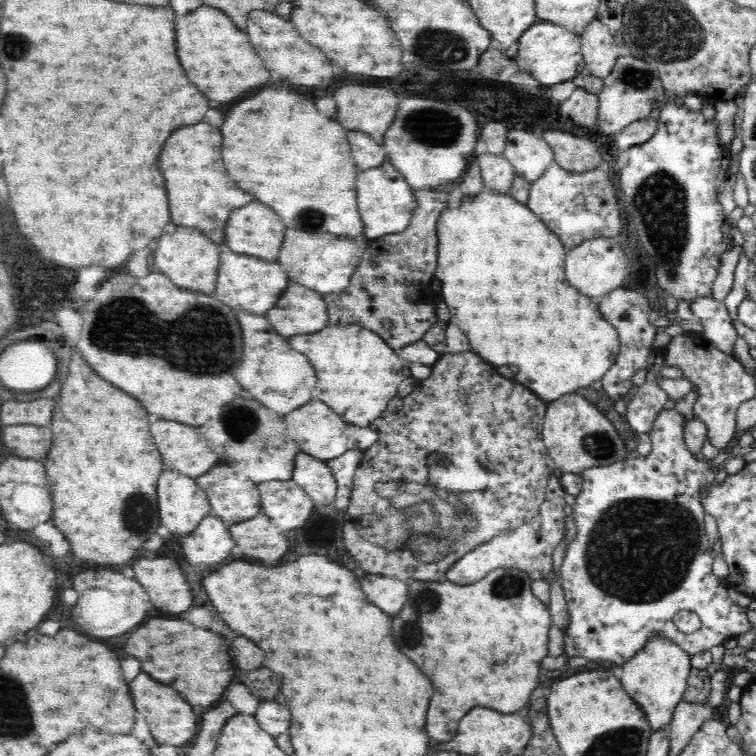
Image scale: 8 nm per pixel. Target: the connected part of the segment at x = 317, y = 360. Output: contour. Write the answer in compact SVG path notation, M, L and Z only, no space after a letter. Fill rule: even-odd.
M328 324L315 333L302 333L286 339L294 350L308 356L316 371L312 396L328 404L348 424L370 426L396 396L398 385L405 377L401 371L406 363L396 351L379 334L357 324Z

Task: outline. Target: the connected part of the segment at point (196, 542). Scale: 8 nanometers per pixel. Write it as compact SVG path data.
M218 516L202 517L191 533L180 537L184 558L194 564L214 564L232 556L236 549L228 526Z

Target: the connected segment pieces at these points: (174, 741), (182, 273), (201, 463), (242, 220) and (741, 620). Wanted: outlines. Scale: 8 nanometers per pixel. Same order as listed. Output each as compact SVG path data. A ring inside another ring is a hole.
M140 672L134 680L130 680L128 688L130 688L136 710L142 712L142 716L146 718L156 742L177 747L184 746L186 742L190 742L194 738L194 734L198 730L198 716L192 710L192 706L180 698L180 694L174 688L152 680L144 672Z
M177 226L172 234L160 234L156 244L158 244L158 248L154 250L154 258L152 260L154 260L154 266L160 270L160 273L166 274L178 288L196 288L196 292L212 294L215 289L217 264L222 251L218 243L210 240L210 237L201 233L197 228Z
M160 419L152 420L149 430L168 470L195 479L218 462L218 455L194 427Z
M250 202L242 208L235 208L229 212L223 228L223 239L230 251L276 261L286 229L287 226L276 216L276 212L272 212L268 206L260 202Z
M662 409L655 418L652 430L649 434L652 440L652 450L648 456L633 455L632 457L618 461L610 466L588 468L582 472L584 483L581 491L575 496L576 502L573 506L573 517L576 521L576 538L565 548L564 554L560 556L557 567L557 575L562 577L562 589L565 596L569 624L563 630L564 652L568 656L584 656L589 660L608 660L618 666L629 659L638 649L642 648L648 640L648 636L660 635L672 639L676 645L684 649L690 656L699 652L709 651L712 646L718 646L725 640L736 638L739 634L744 634L749 630L755 630L746 616L748 608L742 608L736 605L728 595L729 584L721 584L721 581L712 574L712 562L714 558L710 555L712 546L708 544L708 538L704 530L704 507L702 500L697 499L697 487L700 486L700 480L713 478L714 468L712 463L708 463L701 454L689 452L684 441L683 424L685 418L676 409ZM679 610L688 610L696 612L701 620L701 627L693 633L686 634L678 630L672 623L672 617Z

